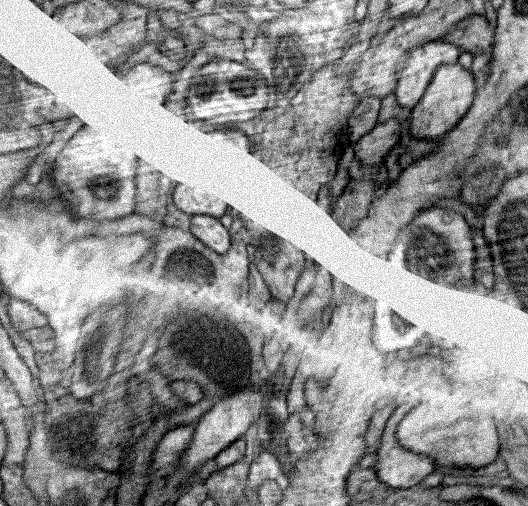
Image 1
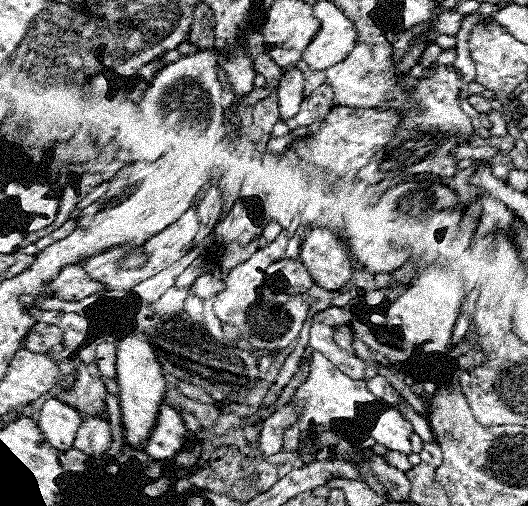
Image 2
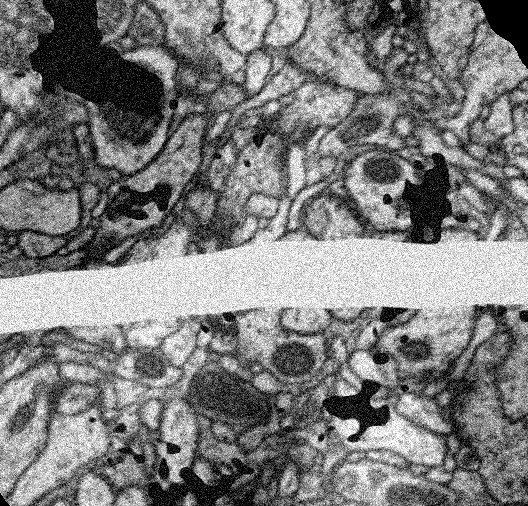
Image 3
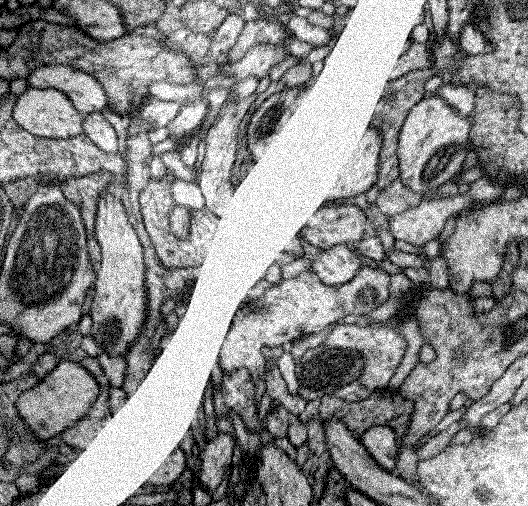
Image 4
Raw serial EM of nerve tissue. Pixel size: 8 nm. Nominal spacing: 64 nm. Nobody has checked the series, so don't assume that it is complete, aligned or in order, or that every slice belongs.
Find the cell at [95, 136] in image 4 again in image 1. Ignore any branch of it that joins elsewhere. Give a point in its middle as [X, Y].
[372, 149]

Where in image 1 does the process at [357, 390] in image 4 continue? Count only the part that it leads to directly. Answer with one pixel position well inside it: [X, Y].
[191, 394]

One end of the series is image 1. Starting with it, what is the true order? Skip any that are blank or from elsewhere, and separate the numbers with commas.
1, 2, 3, 4

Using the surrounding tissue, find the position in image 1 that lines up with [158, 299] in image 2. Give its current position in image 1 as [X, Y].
[274, 371]

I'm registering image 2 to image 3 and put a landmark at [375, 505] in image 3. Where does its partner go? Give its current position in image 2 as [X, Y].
[342, 473]

